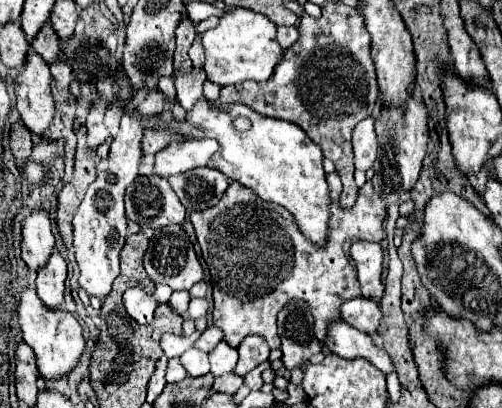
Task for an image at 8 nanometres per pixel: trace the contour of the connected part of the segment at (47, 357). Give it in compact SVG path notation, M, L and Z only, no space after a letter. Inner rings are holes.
M24 289L20 293L16 313L22 329L22 339L32 347L42 377L58 379L60 375L66 375L70 369L76 367L84 351L84 337L82 327L72 313L68 313L64 307L46 307L46 303L42 303L42 299L36 295L34 289Z

